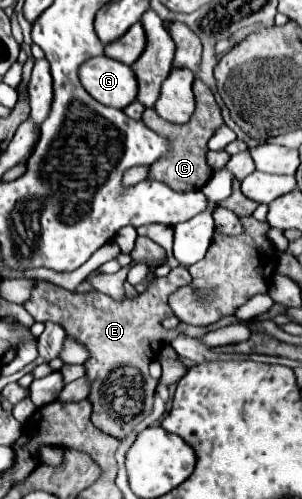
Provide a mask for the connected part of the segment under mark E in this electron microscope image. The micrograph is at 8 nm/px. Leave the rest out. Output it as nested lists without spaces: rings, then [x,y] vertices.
[[[174,269],[166,277],[156,277],[150,283],[150,287],[136,299],[124,299],[124,301],[114,301],[112,297],[106,297],[98,291],[72,293],[58,285],[40,281],[32,289],[32,297],[24,303],[24,309],[30,311],[36,321],[42,323],[54,321],[62,325],[70,339],[82,343],[88,349],[90,357],[84,363],[84,367],[86,367],[86,377],[92,383],[92,393],[88,397],[94,405],[92,423],[104,433],[122,439],[134,429],[138,421],[150,415],[152,397],[158,381],[150,377],[148,365],[150,359],[156,359],[162,345],[170,343],[170,339],[174,339],[178,333],[186,333],[188,337],[202,337],[220,327],[244,322],[232,315],[208,327],[180,325],[176,331],[164,329],[162,321],[172,315],[172,309],[168,307],[170,293],[188,285],[190,281],[192,279],[186,269]]]

